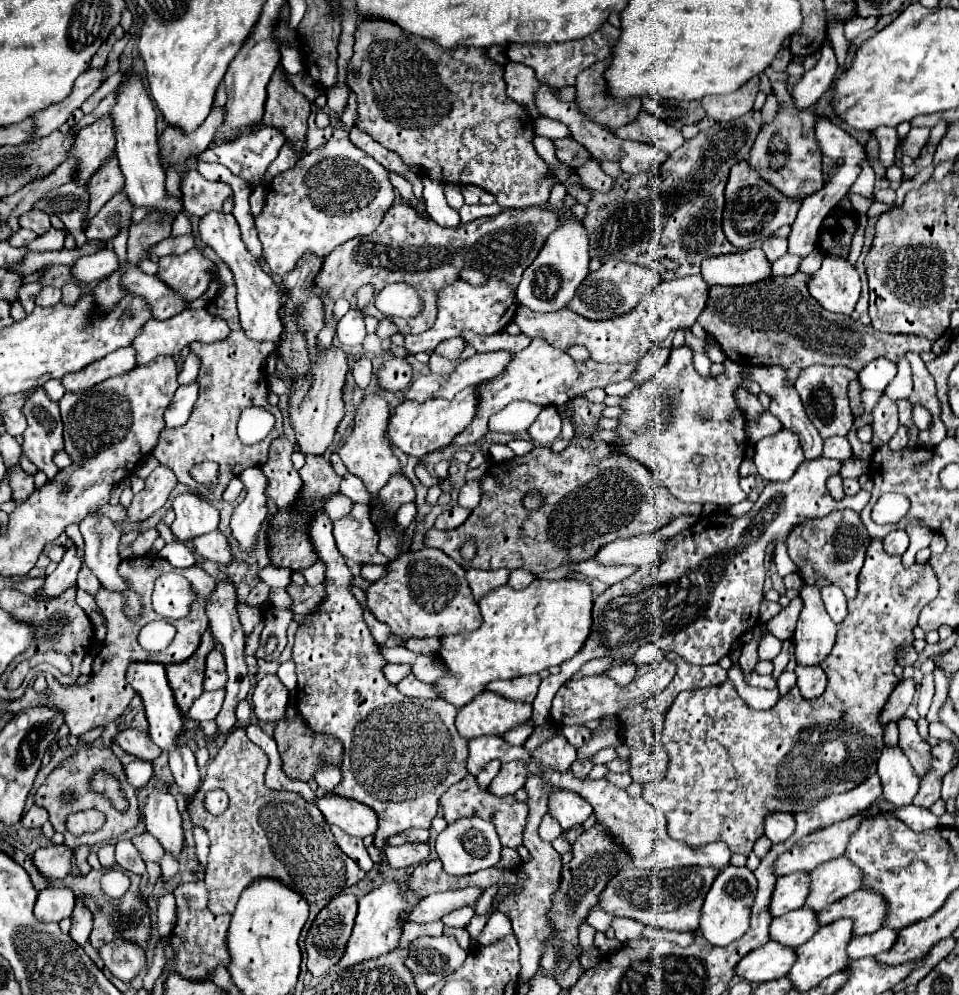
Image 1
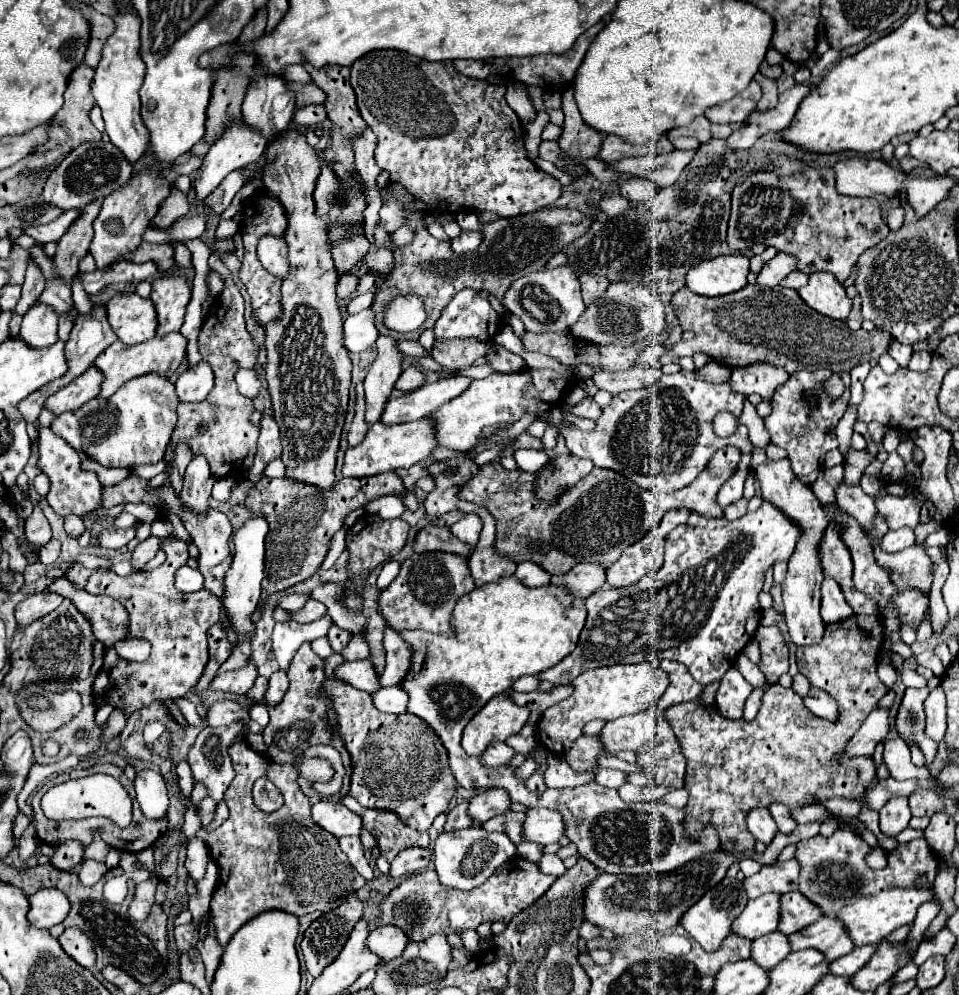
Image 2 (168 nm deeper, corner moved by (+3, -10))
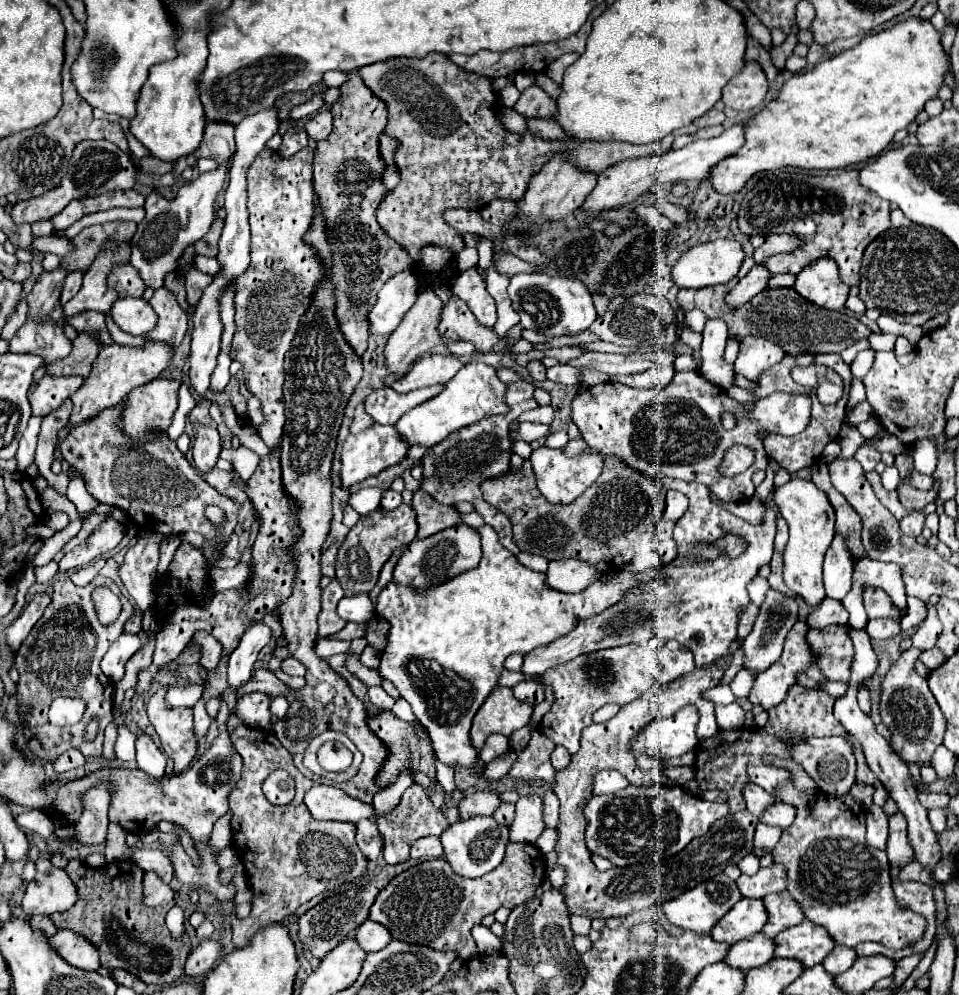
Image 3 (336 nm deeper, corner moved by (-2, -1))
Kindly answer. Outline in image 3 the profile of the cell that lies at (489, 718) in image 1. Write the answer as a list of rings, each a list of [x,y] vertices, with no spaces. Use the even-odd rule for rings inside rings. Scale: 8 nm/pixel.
[[[498,686],[486,698],[484,706],[476,712],[470,740],[476,750],[480,750],[490,734],[510,736],[512,732],[524,728],[534,712],[534,706],[528,702],[520,702],[514,698],[512,688]]]

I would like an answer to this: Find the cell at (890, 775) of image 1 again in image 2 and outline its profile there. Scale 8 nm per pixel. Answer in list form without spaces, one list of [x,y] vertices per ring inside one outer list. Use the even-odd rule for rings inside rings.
[[[895,797],[891,799],[891,803],[883,807],[883,811],[879,811],[881,833],[887,837],[895,837],[909,827],[909,819],[911,819],[909,801],[905,797]]]

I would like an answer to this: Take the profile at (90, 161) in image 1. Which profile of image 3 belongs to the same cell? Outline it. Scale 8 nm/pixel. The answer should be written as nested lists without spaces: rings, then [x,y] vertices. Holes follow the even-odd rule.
[[[82,140],[72,152],[68,174],[60,180],[60,184],[42,196],[14,204],[10,216],[14,218],[14,222],[26,222],[26,224],[34,224],[38,220],[50,220],[52,214],[58,214],[74,198],[94,198],[96,194],[110,190],[130,190],[134,188],[134,184],[136,184],[136,166],[132,164],[126,152],[122,152],[116,144],[108,140]]]

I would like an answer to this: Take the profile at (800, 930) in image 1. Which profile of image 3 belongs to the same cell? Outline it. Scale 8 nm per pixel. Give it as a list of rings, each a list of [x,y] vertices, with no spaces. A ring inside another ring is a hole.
[[[762,932],[754,934],[752,938],[744,938],[740,942],[736,942],[736,946],[730,948],[728,958],[724,962],[736,966],[736,968],[756,968],[756,966],[764,966],[766,962],[770,962],[774,958],[774,950],[776,944],[772,938],[766,938]]]

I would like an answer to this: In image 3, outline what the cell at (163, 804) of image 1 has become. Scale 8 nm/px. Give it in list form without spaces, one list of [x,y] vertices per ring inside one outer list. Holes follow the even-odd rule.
[[[138,734],[136,740],[136,762],[142,772],[146,772],[150,778],[162,780],[166,776],[166,756],[164,752],[152,742],[150,736]]]

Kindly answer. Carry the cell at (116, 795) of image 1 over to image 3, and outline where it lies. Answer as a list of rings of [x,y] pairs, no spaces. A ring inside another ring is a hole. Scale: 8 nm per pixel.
[[[100,782],[88,792],[84,792],[82,800],[82,816],[74,824],[76,830],[76,842],[84,846],[98,846],[106,838],[108,828],[108,808],[112,802],[112,790],[110,782]]]

